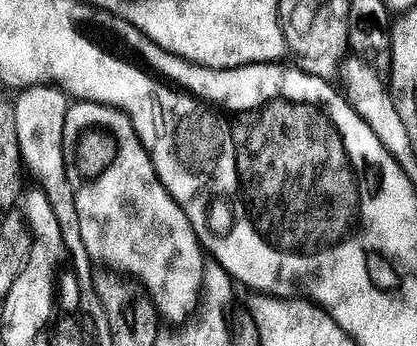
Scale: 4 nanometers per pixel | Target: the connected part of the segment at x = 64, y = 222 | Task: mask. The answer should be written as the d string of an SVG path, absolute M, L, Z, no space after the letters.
M36 84L24 95L17 97L17 142L20 145L20 154L23 165L37 174L46 197L53 206L58 224L61 225L62 240L67 257L72 257L72 266L76 269L76 282L80 285L80 294L90 300L96 298L94 288L94 259L86 248L86 240L82 240L82 224L78 224L78 204L74 182L68 179L68 158L64 155L64 125L70 122L70 101L65 91L52 84Z

